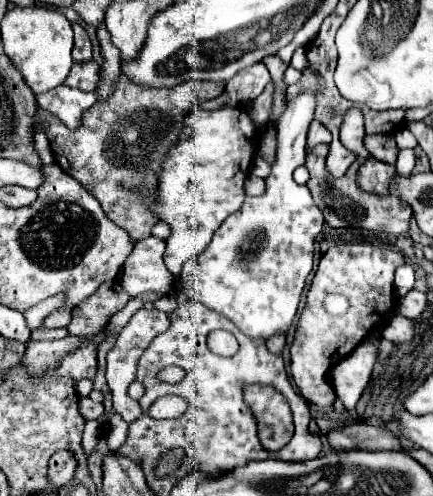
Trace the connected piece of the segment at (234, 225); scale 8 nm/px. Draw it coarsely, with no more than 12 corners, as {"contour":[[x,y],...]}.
{"contour":[[315,92],[287,100],[261,196],[183,264],[187,300],[285,334],[323,214],[293,180]]}

